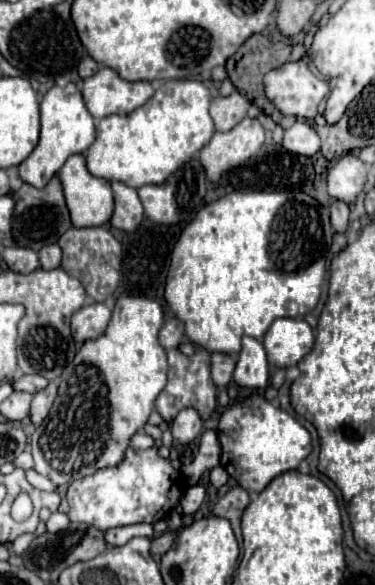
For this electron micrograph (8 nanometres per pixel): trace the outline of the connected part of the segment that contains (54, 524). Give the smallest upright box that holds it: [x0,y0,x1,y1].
[46,512,70,534]

